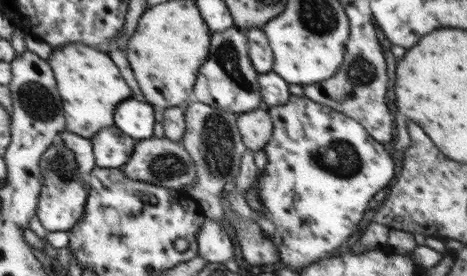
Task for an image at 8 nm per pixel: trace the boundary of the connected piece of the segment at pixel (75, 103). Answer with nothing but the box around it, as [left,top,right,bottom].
[47,42,133,139]

